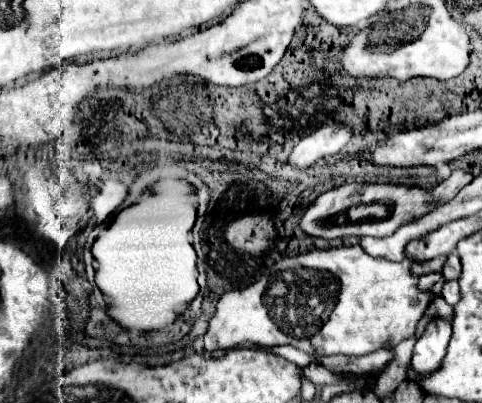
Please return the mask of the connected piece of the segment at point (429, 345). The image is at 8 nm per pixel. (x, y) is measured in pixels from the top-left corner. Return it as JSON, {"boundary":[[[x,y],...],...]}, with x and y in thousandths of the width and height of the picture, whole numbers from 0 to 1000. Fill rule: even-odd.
{"boundary":[[[923,789],[894,794],[857,864],[857,888],[853,888],[857,918],[869,928],[902,923],[902,913],[911,913],[927,873],[932,844],[936,844],[936,794]]]}

